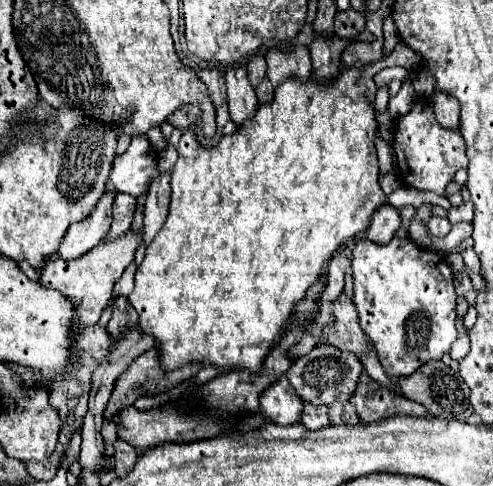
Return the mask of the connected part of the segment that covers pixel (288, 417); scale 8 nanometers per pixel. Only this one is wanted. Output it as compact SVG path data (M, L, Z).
M282 376L276 380L272 388L262 392L260 406L268 420L272 420L274 424L288 426L288 424L300 424L304 402L298 398L288 378Z

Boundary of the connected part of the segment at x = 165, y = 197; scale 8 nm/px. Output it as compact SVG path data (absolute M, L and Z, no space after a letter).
M170 172L160 174L146 194L144 204L144 242L146 246L156 238L158 230L162 228L166 216L168 216L168 204L170 204Z

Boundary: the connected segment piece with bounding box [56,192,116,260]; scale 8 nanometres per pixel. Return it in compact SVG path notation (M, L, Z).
M106 192L102 196L102 200L98 202L96 210L86 220L82 220L78 224L72 224L68 228L66 236L62 238L60 248L56 252L58 258L76 260L76 258L84 256L86 252L90 252L94 246L98 246L102 242L102 238L110 230L114 196L116 196L114 192Z

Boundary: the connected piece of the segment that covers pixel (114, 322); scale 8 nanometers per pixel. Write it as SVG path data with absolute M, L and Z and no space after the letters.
M124 296L116 298L114 306L112 306L112 318L108 322L108 332L110 332L112 342L120 340L122 328L134 328L136 324L138 324L138 314L132 308L132 304Z

